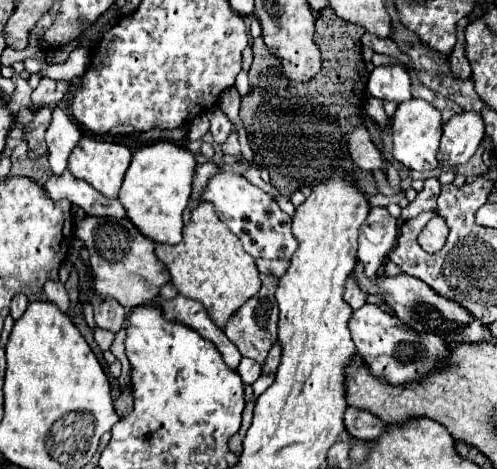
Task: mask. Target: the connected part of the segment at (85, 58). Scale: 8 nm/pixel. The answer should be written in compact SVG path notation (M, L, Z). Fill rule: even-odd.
M82 47L72 51L66 62L61 64L48 65L45 61L36 62L34 59L26 59L23 63L25 70L31 74L42 72L44 77L70 81L73 77L81 77L89 67L91 62L89 53L89 49Z

